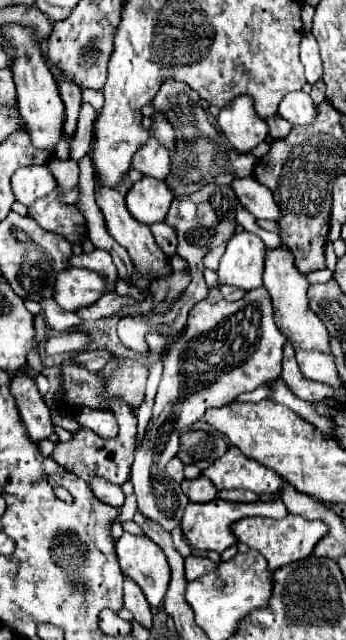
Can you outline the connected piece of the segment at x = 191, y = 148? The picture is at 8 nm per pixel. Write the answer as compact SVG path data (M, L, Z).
M172 78L162 82L156 98L152 100L152 106L154 110L164 112L176 130L178 146L172 156L170 178L166 178L166 184L174 190L176 196L192 194L212 182L230 184L232 178L242 174L240 168L254 168L256 158L252 154L236 154L236 150L232 150L230 142L220 134L220 130L216 130L208 122L200 96L190 86L184 86L184 82L178 82Z

